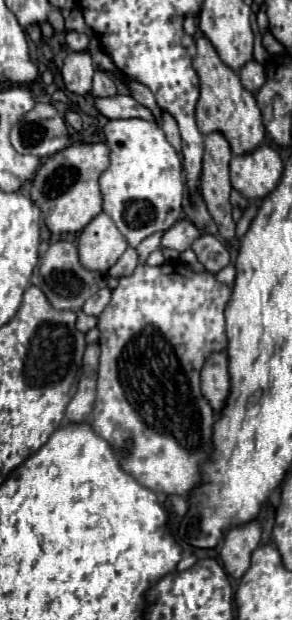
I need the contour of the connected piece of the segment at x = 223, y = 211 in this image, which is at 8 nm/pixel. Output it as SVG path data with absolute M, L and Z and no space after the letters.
M213 131L205 137L205 155L203 155L203 169L201 169L201 191L203 201L213 215L219 233L225 241L237 241L235 223L231 219L231 203L229 203L229 161L233 153L229 149L227 139Z

